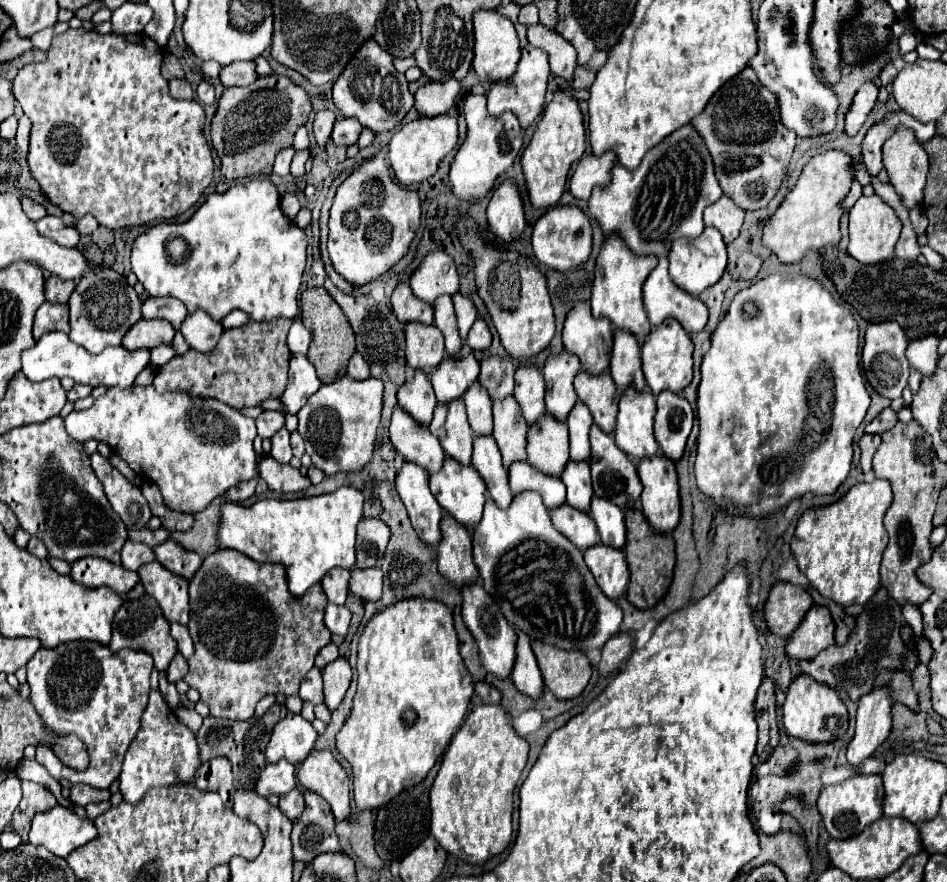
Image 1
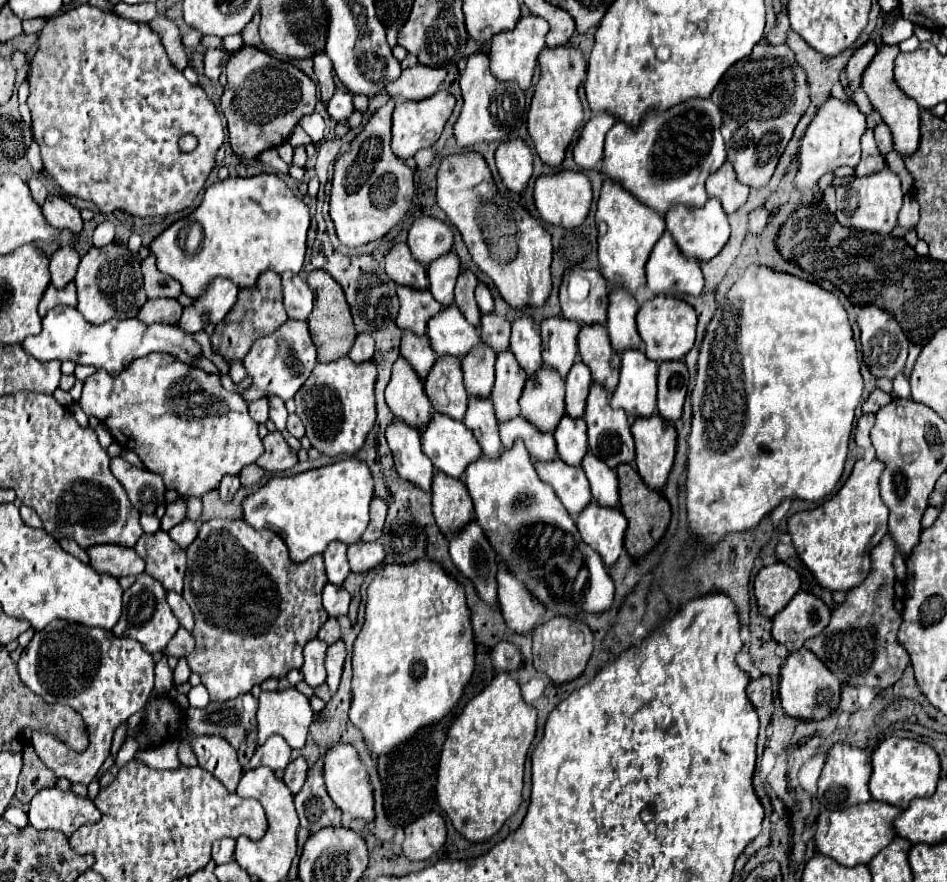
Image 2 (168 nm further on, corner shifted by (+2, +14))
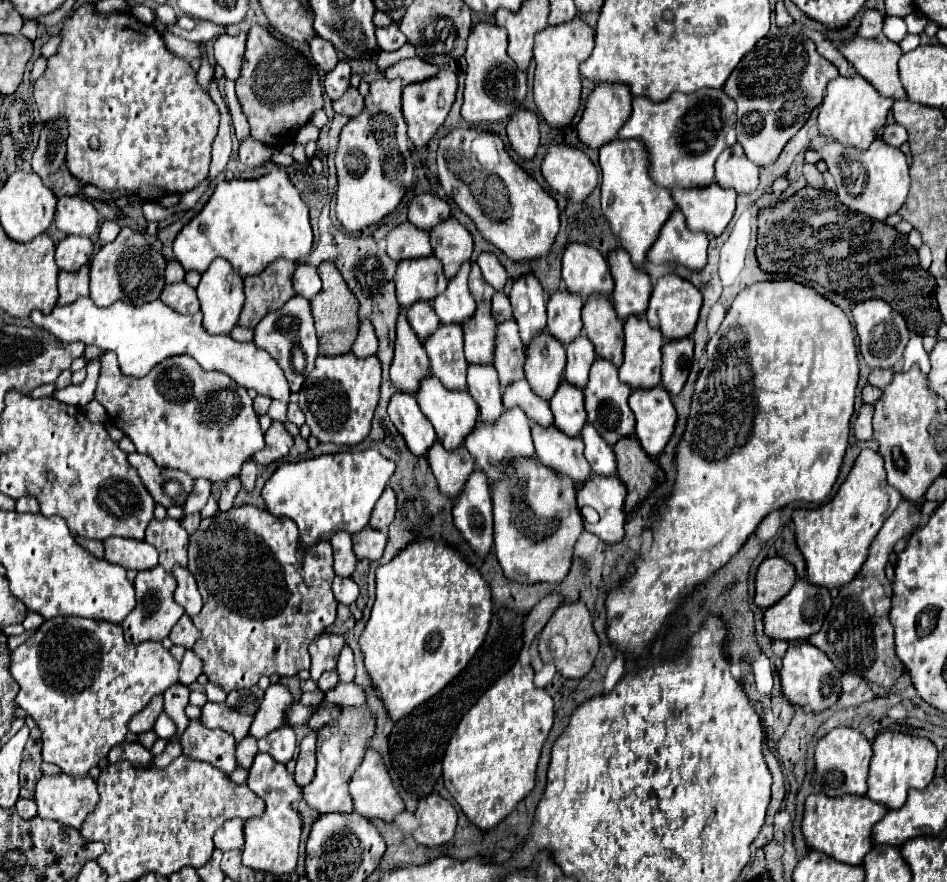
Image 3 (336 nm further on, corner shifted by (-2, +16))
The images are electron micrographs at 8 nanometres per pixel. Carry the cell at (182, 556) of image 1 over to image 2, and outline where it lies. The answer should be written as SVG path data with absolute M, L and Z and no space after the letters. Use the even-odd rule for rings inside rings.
M183 520L183 522L177 524L173 530L169 530L169 536L171 536L181 548L187 548L187 546L195 540L195 534L197 534L197 524L191 522L191 520Z

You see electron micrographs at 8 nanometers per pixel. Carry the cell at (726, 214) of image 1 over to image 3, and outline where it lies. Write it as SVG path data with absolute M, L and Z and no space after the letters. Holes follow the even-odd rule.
M735 144L715 162L715 182L723 188L733 188L737 194L751 194L759 186L759 168Z

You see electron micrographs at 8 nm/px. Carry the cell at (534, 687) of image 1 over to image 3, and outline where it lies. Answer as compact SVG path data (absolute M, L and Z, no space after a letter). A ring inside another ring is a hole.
M539 460L531 464L515 464L511 468L511 476L503 480L503 484L495 486L493 492L493 516L495 516L495 556L503 568L503 574L509 580L519 584L559 584L567 572L573 558L573 544L583 532L583 516L579 516L579 508L575 502L575 488L571 480L559 480L559 476L547 472Z

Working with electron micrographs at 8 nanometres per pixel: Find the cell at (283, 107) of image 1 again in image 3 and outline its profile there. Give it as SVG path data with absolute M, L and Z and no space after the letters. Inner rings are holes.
M253 26L247 34L237 98L251 126L251 138L267 146L291 144L311 114L323 108L323 96L315 66L291 46L275 40L263 26Z

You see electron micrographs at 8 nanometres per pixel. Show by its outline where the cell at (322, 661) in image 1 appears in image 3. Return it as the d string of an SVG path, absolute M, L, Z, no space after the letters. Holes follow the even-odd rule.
M339 604L339 608L337 608L337 620L335 620L333 626L329 626L329 632L345 636L353 628L353 624L355 624L355 620L353 620L349 608L343 606L343 604Z

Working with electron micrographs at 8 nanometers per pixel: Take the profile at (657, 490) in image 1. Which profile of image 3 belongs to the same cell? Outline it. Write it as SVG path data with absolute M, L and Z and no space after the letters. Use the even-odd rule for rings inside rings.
M663 386L655 388L655 392L633 392L629 408L637 420L635 436L641 448L651 458L657 458L667 446L677 422L677 412L671 396Z

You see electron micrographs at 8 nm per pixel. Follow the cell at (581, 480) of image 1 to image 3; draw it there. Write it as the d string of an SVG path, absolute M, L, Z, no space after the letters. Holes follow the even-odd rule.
M565 380L549 402L555 416L555 426L569 438L577 438L587 424L587 412L583 404L583 392L571 388Z

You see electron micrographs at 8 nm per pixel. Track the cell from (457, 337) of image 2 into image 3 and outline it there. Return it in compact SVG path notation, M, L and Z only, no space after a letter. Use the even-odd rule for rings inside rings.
M469 262L463 266L463 270L457 272L455 278L449 280L443 296L435 298L433 308L443 324L463 326L463 322L475 314L475 300L469 294L467 276L469 276Z

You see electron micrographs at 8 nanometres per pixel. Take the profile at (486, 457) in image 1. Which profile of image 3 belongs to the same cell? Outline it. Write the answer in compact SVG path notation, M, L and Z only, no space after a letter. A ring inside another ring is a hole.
M493 366L469 368L467 386L469 394L479 406L479 420L487 424L497 422L499 416L503 414L503 406L501 406L501 390L495 368Z

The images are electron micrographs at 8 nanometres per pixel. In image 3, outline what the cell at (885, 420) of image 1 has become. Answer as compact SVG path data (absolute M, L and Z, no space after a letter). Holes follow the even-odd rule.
M867 384L865 388L863 388L863 402L865 404L875 404L877 400L881 400L881 396L883 396L883 390L879 390L877 386L871 386L871 384Z

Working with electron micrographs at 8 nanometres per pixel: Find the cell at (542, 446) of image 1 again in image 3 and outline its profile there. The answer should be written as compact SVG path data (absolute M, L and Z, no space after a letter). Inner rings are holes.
M547 330L531 348L527 348L527 360L525 360L525 380L531 384L531 390L543 398L551 400L551 396L557 392L557 388L563 382L565 372L565 348L559 344L559 340L551 340L547 336Z

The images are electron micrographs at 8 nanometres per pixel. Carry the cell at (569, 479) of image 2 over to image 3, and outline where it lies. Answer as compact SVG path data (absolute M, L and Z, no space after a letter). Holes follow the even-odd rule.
M531 424L531 434L541 464L551 468L557 476L569 478L577 490L589 480L591 468L585 460L581 438L563 436L555 426L543 432L537 424Z

